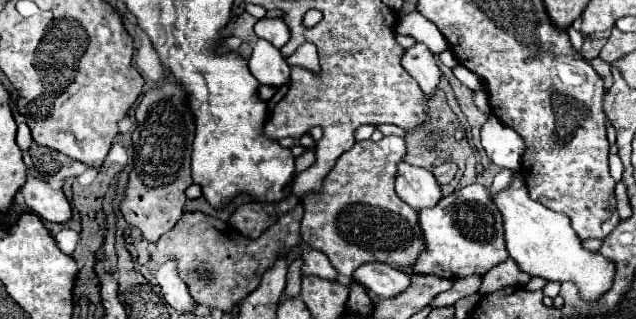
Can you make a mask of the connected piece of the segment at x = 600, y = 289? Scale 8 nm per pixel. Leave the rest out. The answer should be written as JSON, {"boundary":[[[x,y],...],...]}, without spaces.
{"boundary":[[[515,174],[505,190],[491,194],[491,200],[503,216],[507,252],[525,272],[529,272],[531,276],[543,276],[545,280],[573,280],[575,284],[579,284],[579,292],[585,300],[597,300],[611,288],[615,274],[613,262],[581,248],[581,240],[571,228],[567,216],[531,200],[525,184],[521,182],[521,176]]]}

